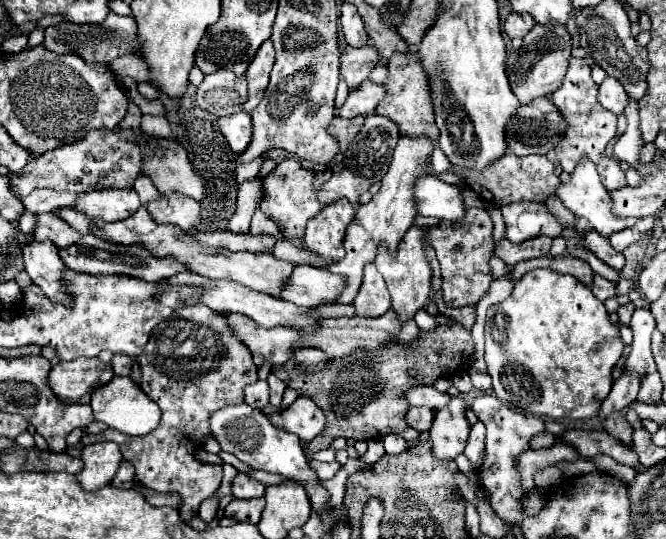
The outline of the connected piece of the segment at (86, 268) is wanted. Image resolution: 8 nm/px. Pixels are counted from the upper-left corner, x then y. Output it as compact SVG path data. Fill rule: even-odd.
M81 236L81 240L69 248L61 248L59 250L61 260L65 262L65 266L79 270L79 272L89 272L89 274L127 274L127 276L135 276L135 278L143 278L147 282L159 282L163 278L171 278L173 274L185 272L187 268L181 262L169 260L169 258L153 258L149 252L145 252L145 248L141 246L127 246L127 248L119 248L119 246L109 246L107 242L103 242L97 236Z

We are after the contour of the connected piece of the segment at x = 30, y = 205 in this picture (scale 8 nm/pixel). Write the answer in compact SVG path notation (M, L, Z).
M41 188L41 190L35 190L29 196L21 198L21 202L33 214L53 212L55 208L73 206L77 202L77 192L71 192L71 190L57 192L57 190L51 190L51 188Z

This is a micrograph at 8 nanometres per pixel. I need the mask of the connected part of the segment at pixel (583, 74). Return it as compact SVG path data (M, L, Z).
M571 58L569 70L567 70L567 76L565 76L563 84L555 92L549 94L549 100L553 102L553 106L559 108L563 120L567 122L567 132L565 132L563 140L559 142L559 146L555 148L563 170L567 174L571 174L575 164L577 164L577 160L579 160L579 156L587 154L597 164L597 172L607 190L613 190L613 188L619 188L621 184L627 184L625 182L625 173L621 170L619 160L609 158L605 154L607 144L617 134L617 116L613 116L613 112L605 110L597 102L597 84L593 82L591 68L583 58Z

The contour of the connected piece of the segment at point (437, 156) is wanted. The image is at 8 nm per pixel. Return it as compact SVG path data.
M437 146L432 153L432 166L437 174L448 172L451 164L443 151Z

